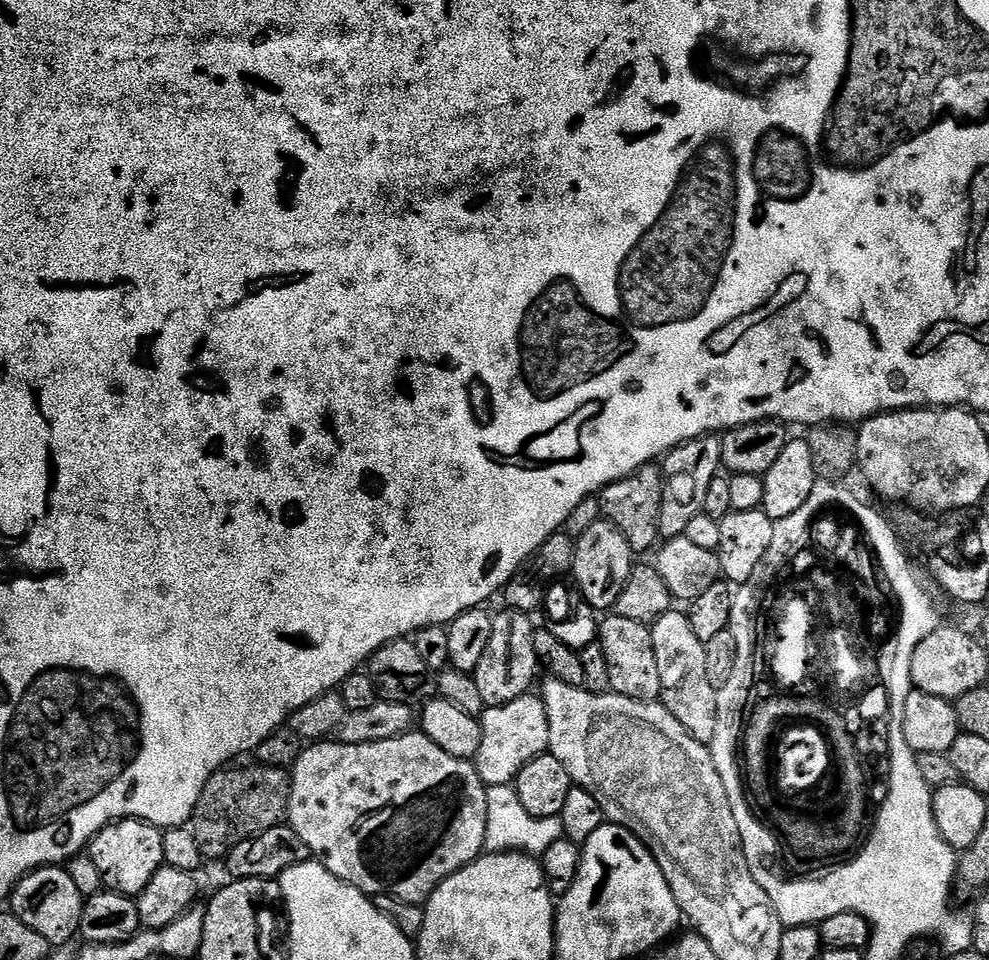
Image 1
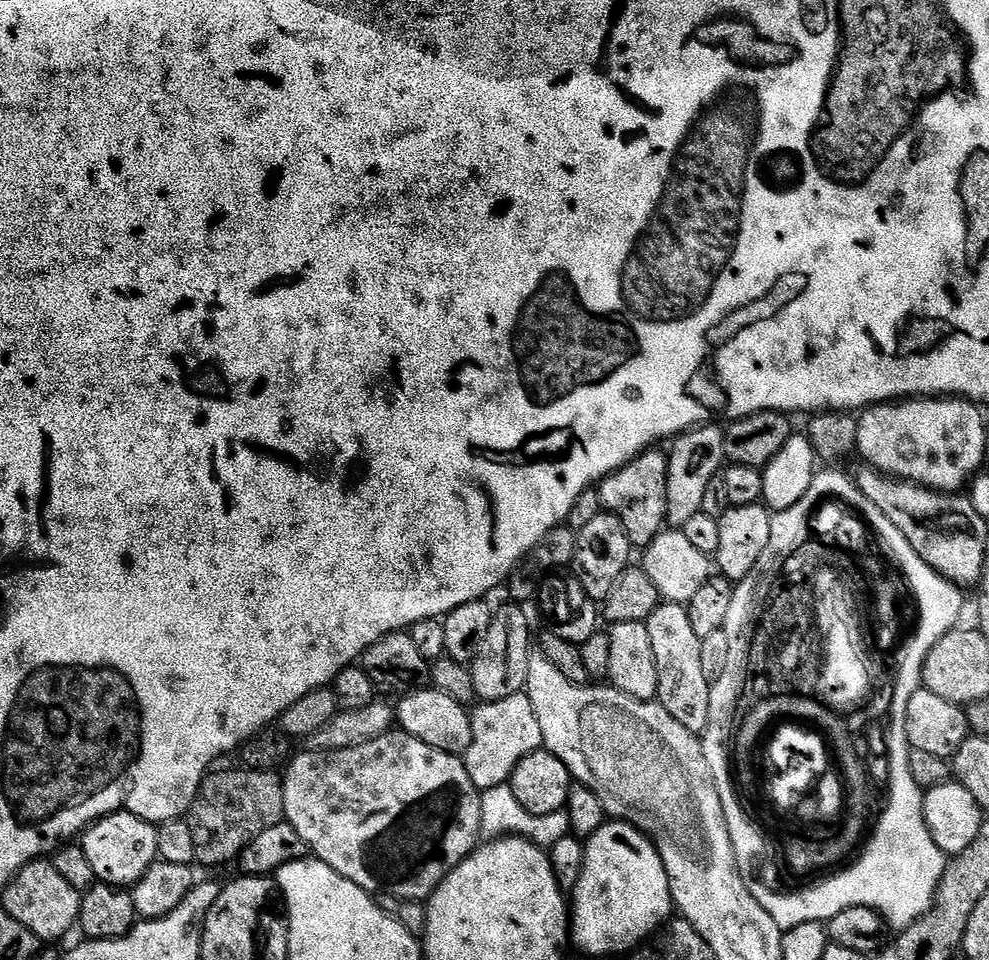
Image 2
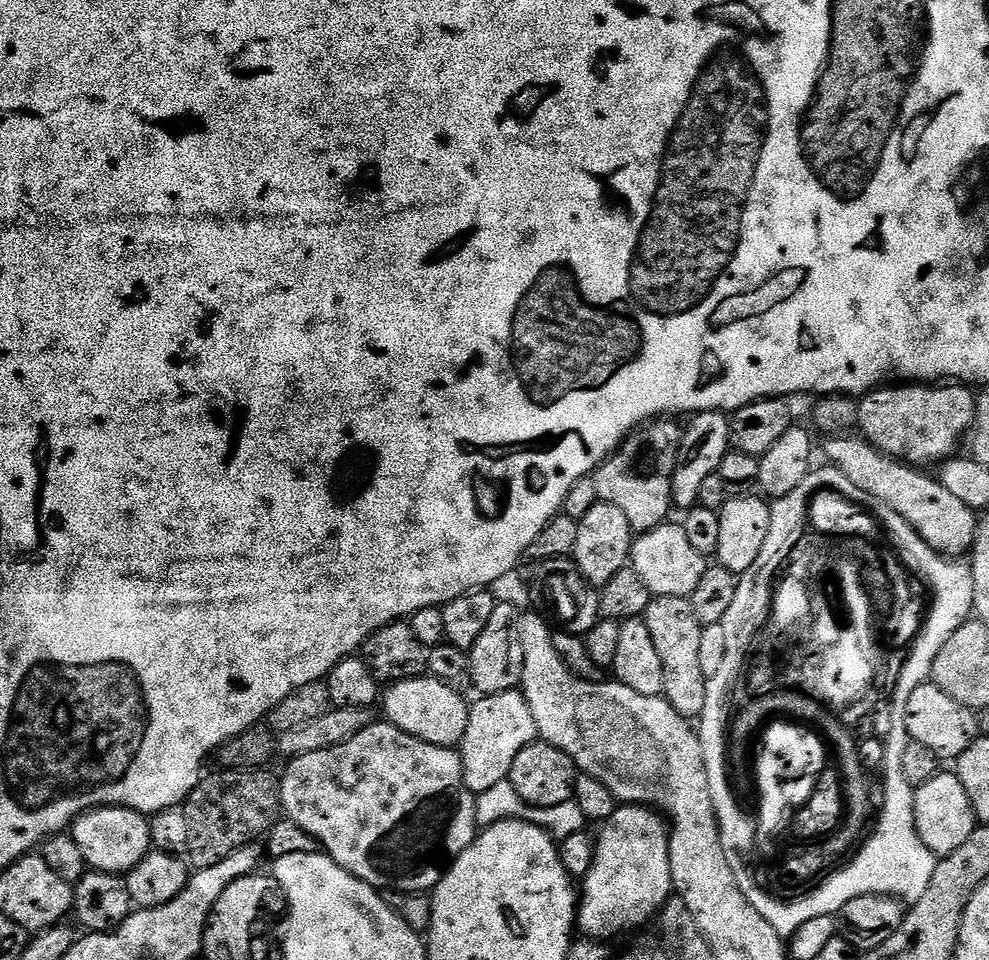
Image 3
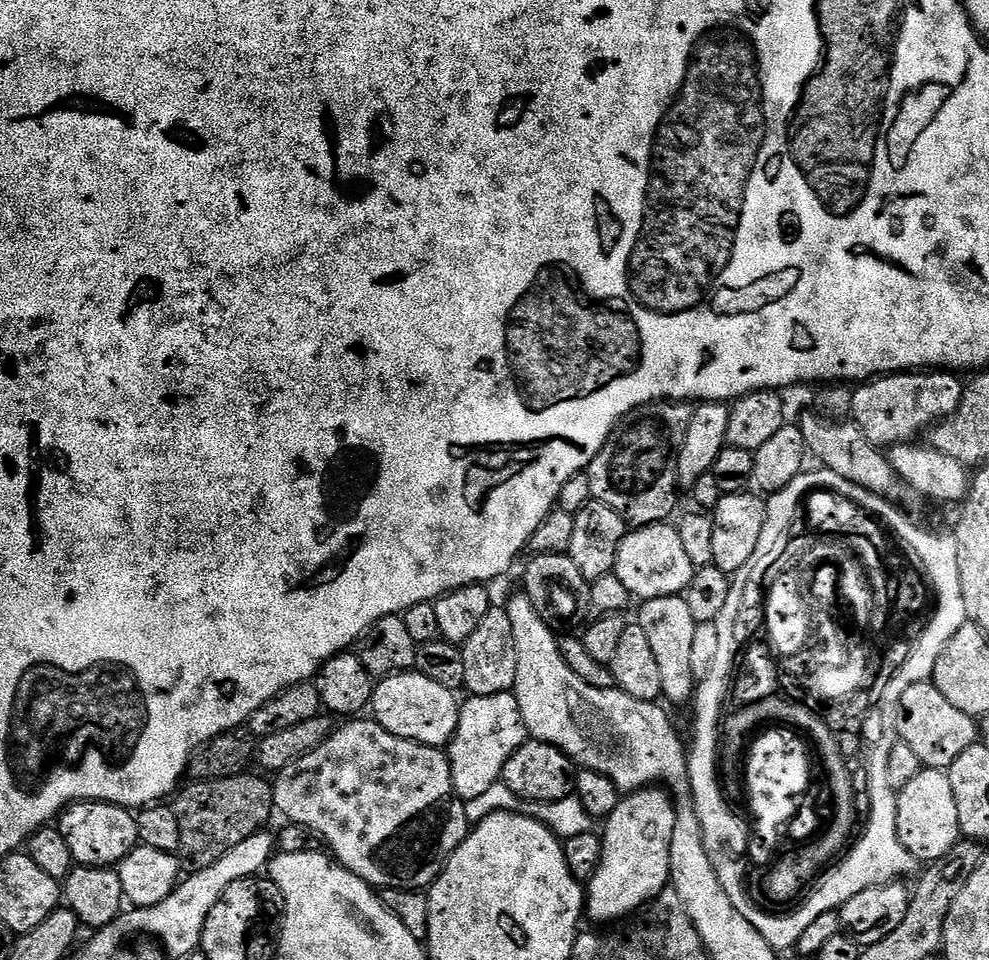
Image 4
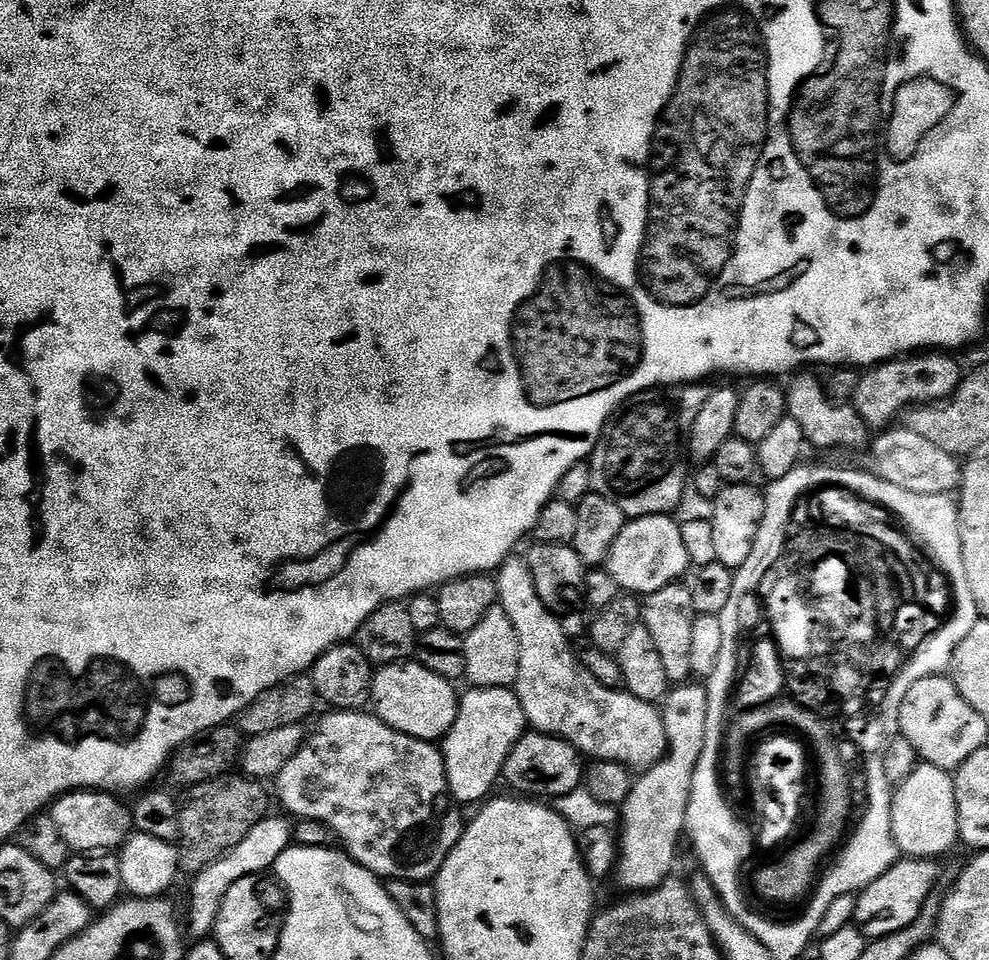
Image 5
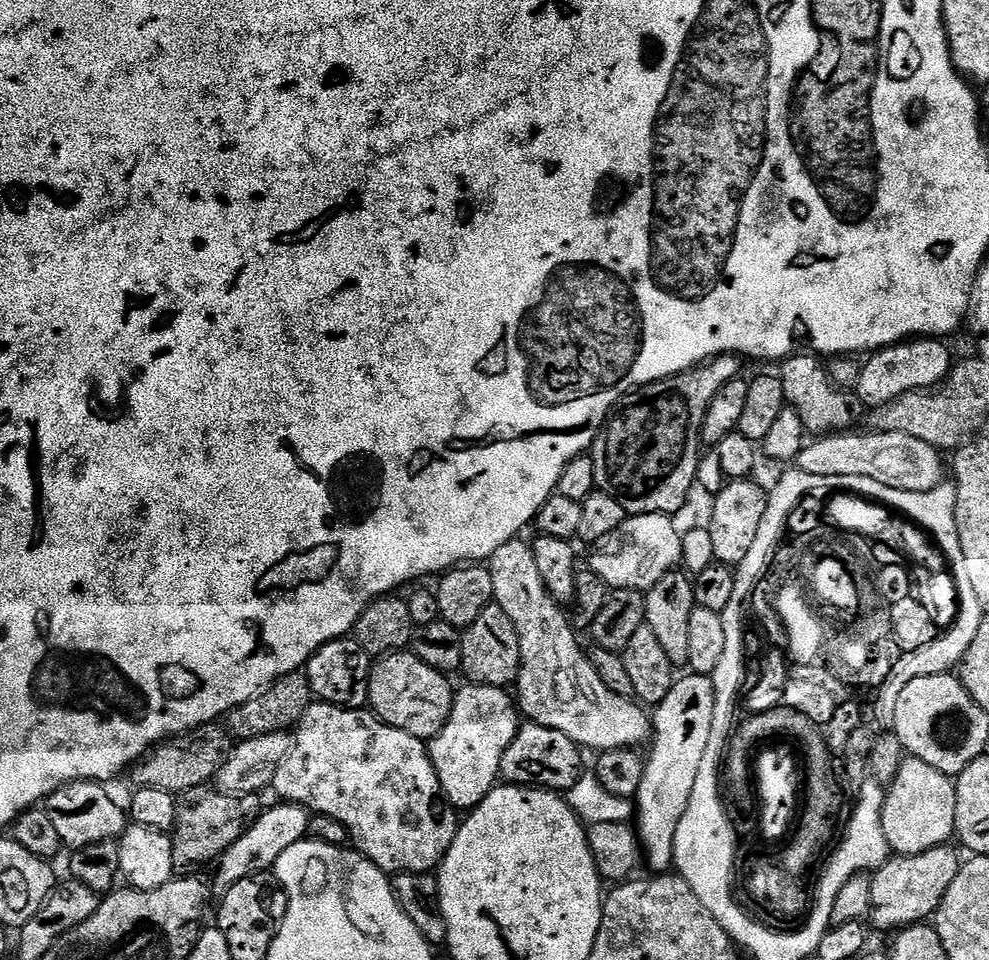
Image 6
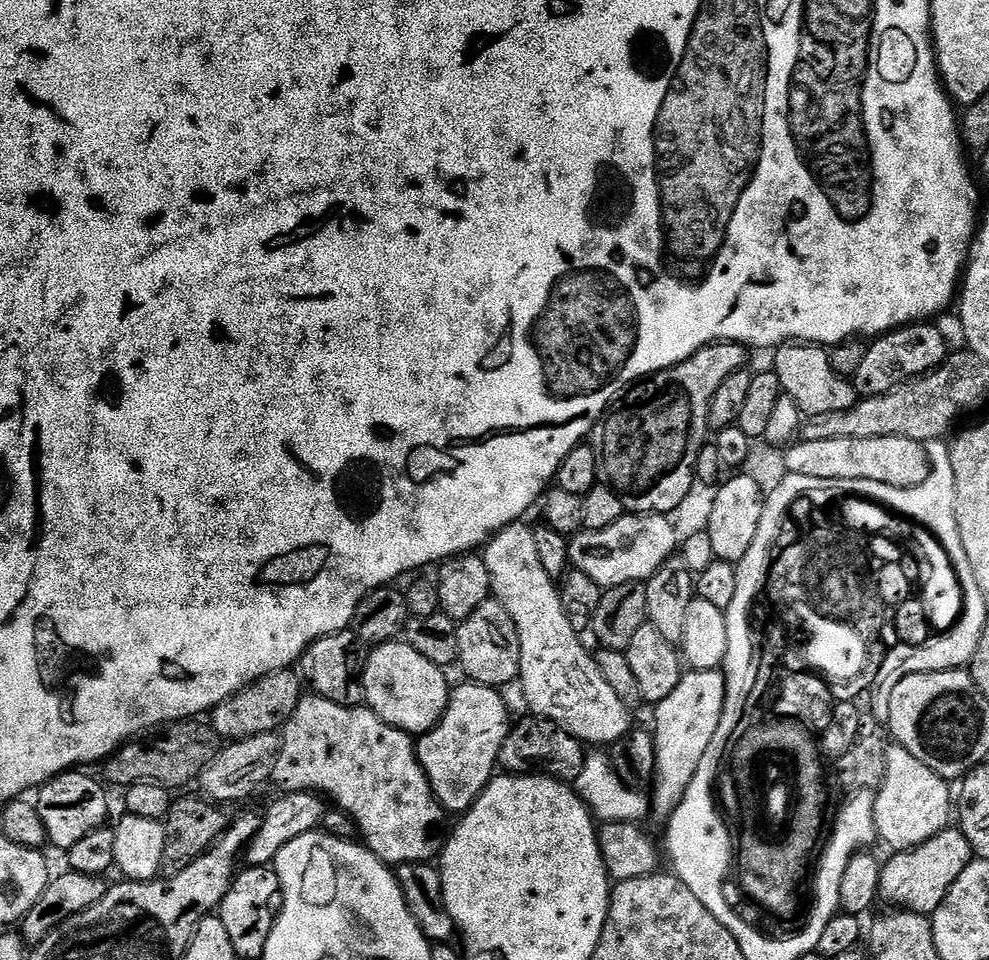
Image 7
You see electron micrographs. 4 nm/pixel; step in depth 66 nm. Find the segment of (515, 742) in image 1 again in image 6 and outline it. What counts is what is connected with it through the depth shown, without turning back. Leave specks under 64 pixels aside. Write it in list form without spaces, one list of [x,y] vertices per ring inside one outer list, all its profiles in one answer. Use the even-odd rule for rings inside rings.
[[[471,682],[465,683],[465,685],[461,692],[459,689],[452,697],[452,709],[446,726],[442,726],[442,730],[433,740],[427,741],[428,756],[438,774],[440,791],[444,793],[444,799],[448,801],[449,805],[457,810],[477,808],[492,793],[493,788],[497,787],[500,780],[502,754],[506,754],[506,746],[510,746],[510,742],[514,742],[516,732],[522,723],[517,701],[513,697],[511,700],[505,689]]]

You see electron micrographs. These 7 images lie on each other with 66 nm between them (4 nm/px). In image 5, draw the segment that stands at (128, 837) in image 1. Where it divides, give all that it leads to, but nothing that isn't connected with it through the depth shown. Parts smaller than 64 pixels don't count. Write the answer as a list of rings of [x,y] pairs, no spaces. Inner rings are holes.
[[[77,790],[59,797],[51,805],[50,817],[73,853],[119,850],[134,831],[129,805],[120,800],[123,799],[99,790]]]

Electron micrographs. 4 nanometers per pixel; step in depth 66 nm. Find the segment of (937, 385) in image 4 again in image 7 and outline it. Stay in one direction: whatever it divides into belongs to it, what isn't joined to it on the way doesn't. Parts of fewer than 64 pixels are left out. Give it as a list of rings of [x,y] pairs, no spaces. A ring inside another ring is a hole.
[[[932,322],[907,324],[904,328],[896,328],[893,332],[875,337],[868,344],[866,358],[862,358],[858,370],[850,378],[852,385],[856,387],[857,397],[881,396],[898,385],[913,380],[915,376],[924,376],[936,369],[948,357],[950,345],[943,330],[934,325]]]

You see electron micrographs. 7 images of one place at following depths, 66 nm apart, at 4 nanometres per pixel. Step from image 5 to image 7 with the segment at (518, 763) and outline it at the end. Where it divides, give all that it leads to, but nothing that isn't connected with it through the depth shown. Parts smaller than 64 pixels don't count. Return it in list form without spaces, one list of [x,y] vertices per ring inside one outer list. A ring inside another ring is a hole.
[[[527,718],[521,724],[513,723],[508,729],[506,742],[502,742],[499,767],[505,773],[518,776],[550,776],[554,780],[574,782],[582,774],[586,748],[575,740],[565,728],[539,718]]]

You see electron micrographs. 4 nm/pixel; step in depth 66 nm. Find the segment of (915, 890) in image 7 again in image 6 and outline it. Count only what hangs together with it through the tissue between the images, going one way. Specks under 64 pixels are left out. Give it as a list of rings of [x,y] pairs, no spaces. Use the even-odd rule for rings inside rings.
[[[952,846],[931,848],[917,856],[893,855],[871,877],[867,923],[880,932],[892,934],[935,917],[942,898],[946,898],[946,890],[950,890],[950,882],[960,872],[961,863]]]

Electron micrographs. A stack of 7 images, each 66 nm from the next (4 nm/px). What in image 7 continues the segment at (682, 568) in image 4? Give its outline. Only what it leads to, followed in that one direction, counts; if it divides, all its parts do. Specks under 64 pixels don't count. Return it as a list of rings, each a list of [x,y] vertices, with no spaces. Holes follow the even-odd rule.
[[[625,514],[606,530],[581,530],[567,541],[568,560],[575,571],[592,578],[601,590],[623,584],[647,582],[668,560],[673,559],[678,541],[664,514]]]

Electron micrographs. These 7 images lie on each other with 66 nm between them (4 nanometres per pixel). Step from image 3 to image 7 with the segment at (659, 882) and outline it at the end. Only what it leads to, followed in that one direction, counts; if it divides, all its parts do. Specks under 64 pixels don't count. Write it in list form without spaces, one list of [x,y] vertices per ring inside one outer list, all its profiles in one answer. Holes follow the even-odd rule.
[[[720,670],[685,671],[678,686],[674,686],[669,696],[655,705],[656,774],[650,785],[650,812],[651,815],[653,812],[660,822],[667,821],[682,802],[698,770],[698,762],[702,762],[702,754],[706,754],[710,738],[714,738],[714,733],[718,731],[718,722],[722,722],[723,705],[724,674]]]

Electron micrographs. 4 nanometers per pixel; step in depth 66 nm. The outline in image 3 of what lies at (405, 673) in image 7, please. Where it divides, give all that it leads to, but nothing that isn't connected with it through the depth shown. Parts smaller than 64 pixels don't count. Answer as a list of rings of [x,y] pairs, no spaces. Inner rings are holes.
[[[425,674],[413,680],[403,680],[391,685],[383,693],[382,705],[387,723],[398,726],[406,734],[418,738],[422,742],[430,742],[434,746],[456,748],[466,734],[469,701],[464,701],[461,693],[455,692],[441,680],[434,680]]]

